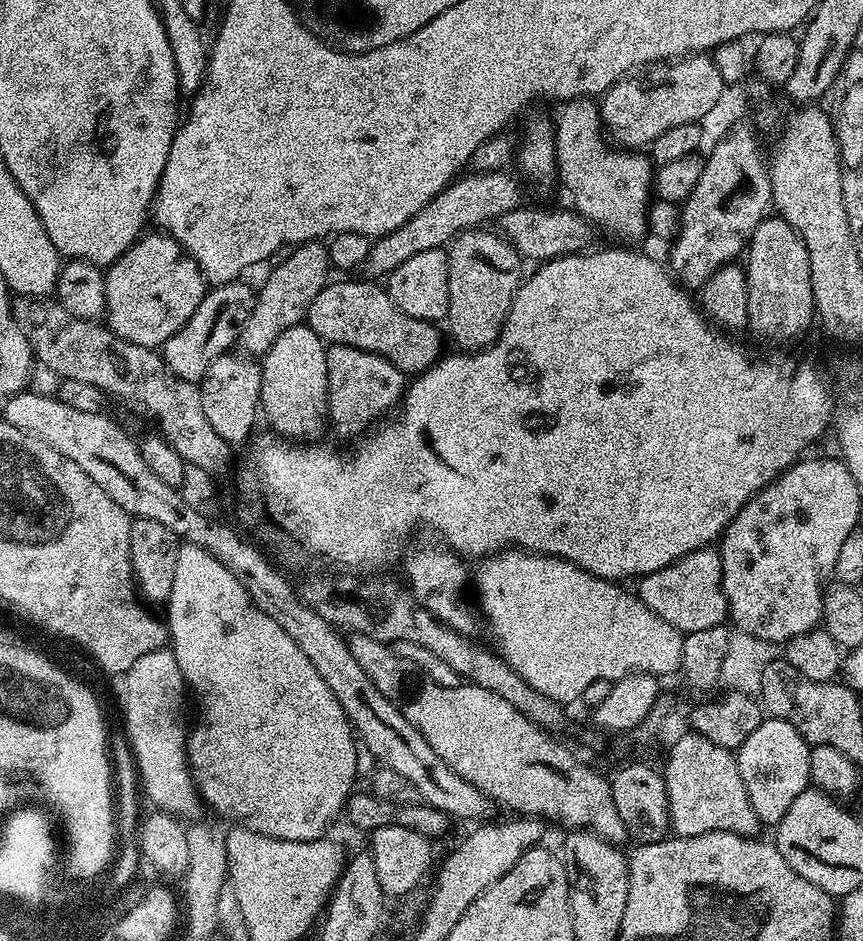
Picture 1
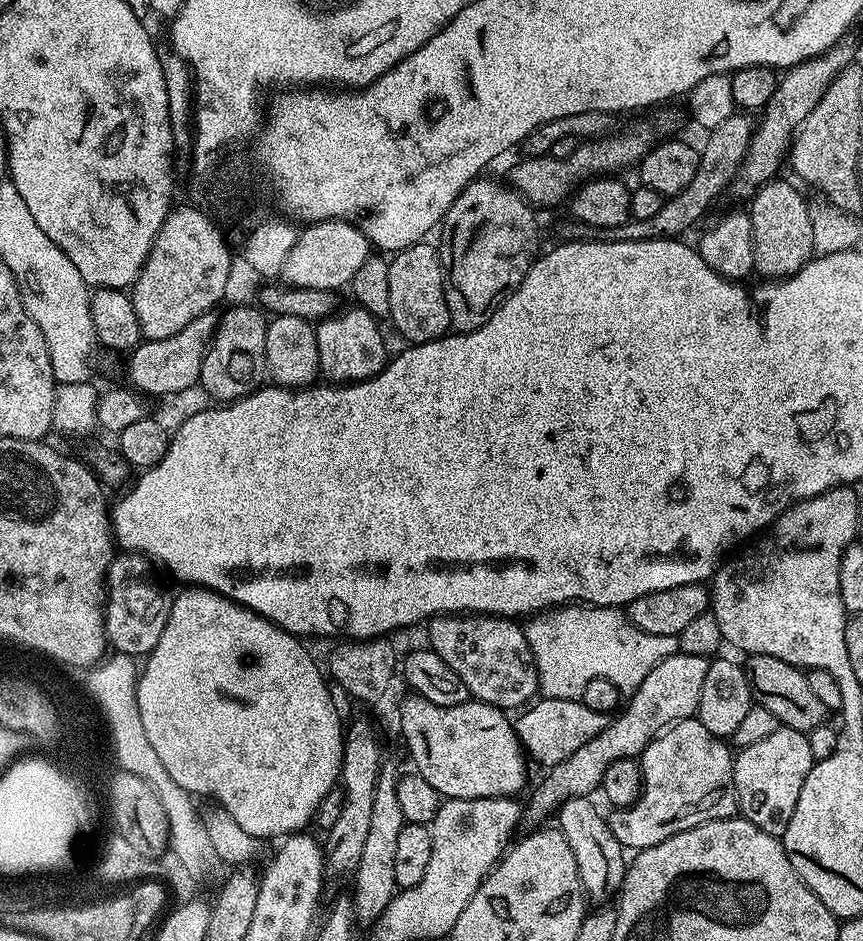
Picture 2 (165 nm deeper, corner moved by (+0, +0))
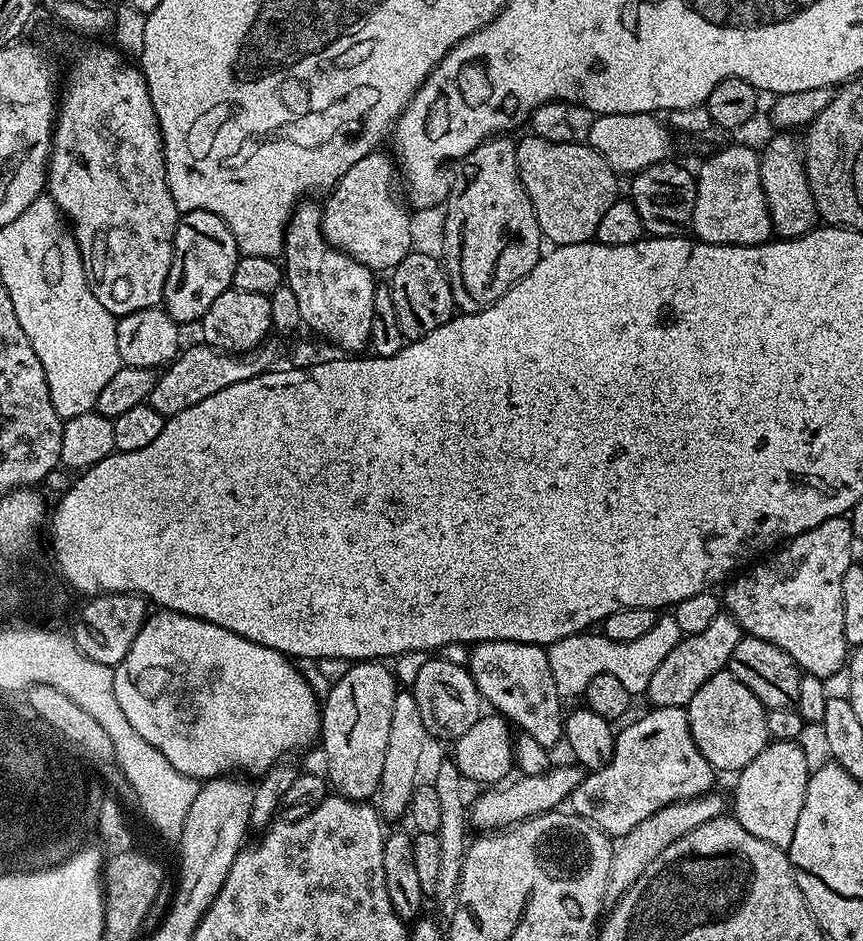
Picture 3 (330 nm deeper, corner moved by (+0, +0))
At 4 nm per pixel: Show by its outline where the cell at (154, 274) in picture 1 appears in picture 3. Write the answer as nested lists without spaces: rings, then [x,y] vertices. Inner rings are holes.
[[[206,210],[183,213],[177,219],[172,239],[172,265],[164,283],[162,307],[171,320],[181,326],[203,321],[214,298],[233,287],[236,261],[242,253],[236,246],[236,235],[218,218]]]

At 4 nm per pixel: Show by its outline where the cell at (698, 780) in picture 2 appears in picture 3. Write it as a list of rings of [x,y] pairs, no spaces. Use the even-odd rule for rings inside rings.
[[[657,708],[616,732],[616,753],[604,768],[588,772],[570,797],[575,815],[590,821],[609,837],[634,830],[655,812],[711,793],[717,773],[696,748],[684,708]]]

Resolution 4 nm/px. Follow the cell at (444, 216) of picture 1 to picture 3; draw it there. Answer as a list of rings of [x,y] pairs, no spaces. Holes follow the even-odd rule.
[[[528,134],[517,143],[516,161],[541,233],[564,236],[560,238],[566,238],[569,244],[589,243],[599,233],[602,218],[617,200],[618,192],[613,169],[595,148],[584,142],[546,142]]]

